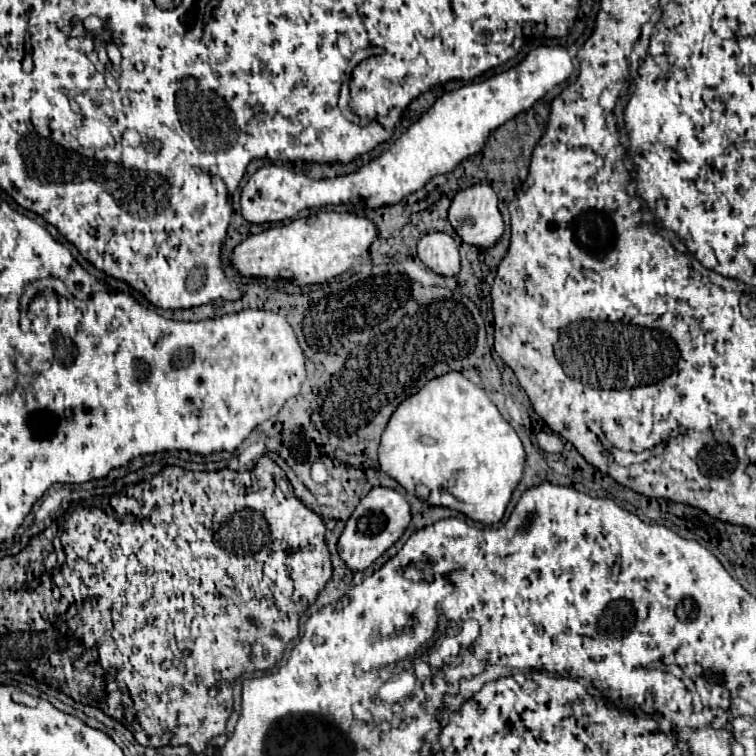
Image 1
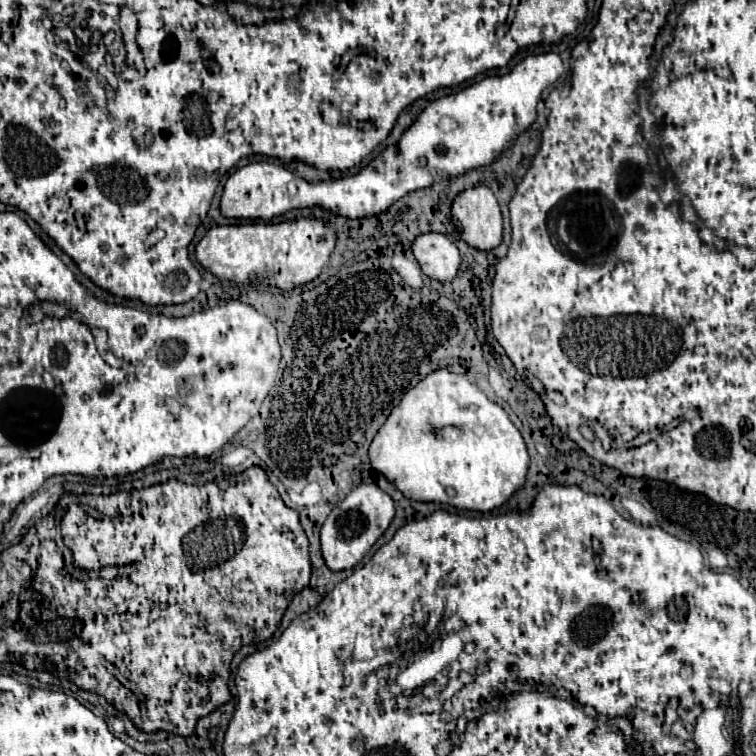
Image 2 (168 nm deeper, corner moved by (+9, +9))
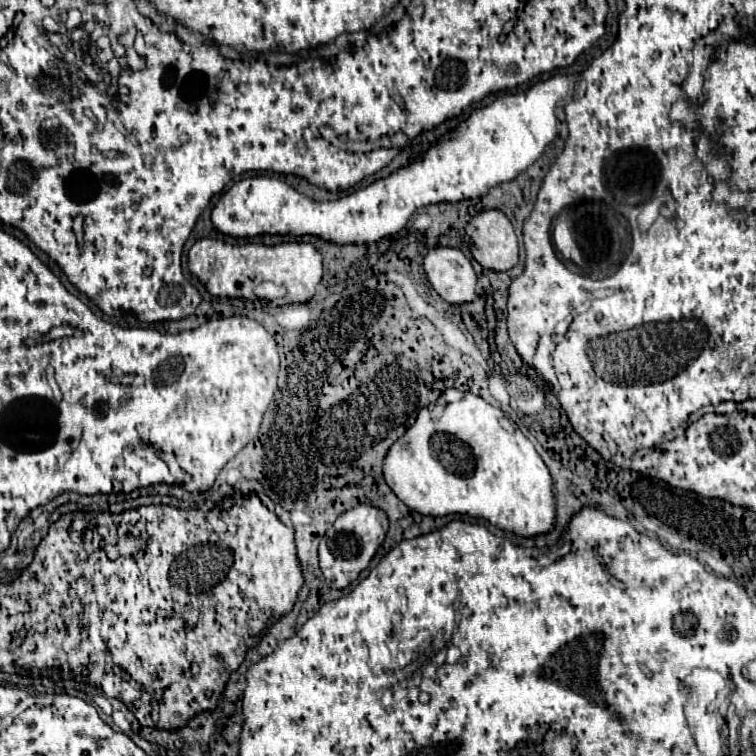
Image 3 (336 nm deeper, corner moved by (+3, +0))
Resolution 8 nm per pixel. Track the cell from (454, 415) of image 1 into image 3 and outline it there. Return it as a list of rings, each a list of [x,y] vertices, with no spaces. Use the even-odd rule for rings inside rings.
[[[447,389],[435,403],[421,409],[415,423],[389,449],[383,461],[383,475],[393,493],[409,509],[421,515],[443,517],[449,513],[461,513],[481,517],[499,529],[513,531],[523,537],[547,533],[555,523],[551,475],[533,443],[501,409],[495,409],[485,399],[469,391]]]

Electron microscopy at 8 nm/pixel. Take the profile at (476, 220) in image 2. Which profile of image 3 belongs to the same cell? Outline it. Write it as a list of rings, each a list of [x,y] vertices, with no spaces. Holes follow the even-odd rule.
[[[499,209],[477,213],[465,227],[471,255],[487,269],[507,271],[519,261],[517,237],[511,221]]]

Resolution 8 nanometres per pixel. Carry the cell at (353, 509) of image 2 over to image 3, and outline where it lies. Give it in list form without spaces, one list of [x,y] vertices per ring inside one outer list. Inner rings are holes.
[[[359,503],[353,509],[341,513],[333,527],[325,533],[319,545],[319,565],[333,589],[343,589],[353,583],[361,571],[365,571],[381,547],[385,535],[389,531],[389,517],[383,509],[373,507],[369,503]]]

